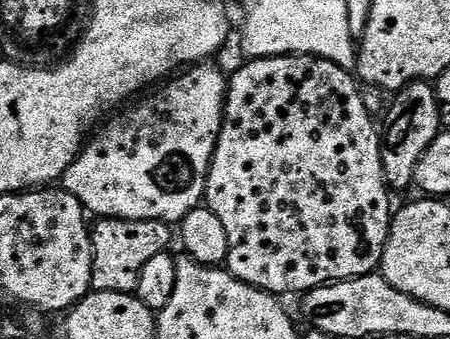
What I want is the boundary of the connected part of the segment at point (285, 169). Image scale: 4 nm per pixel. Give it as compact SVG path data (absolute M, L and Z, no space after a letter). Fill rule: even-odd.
M308 56L254 58L244 64L227 82L225 117L203 199L227 232L229 273L274 296L301 296L316 286L374 273L389 239L391 191L381 167L381 134L373 127L358 79L334 62Z

